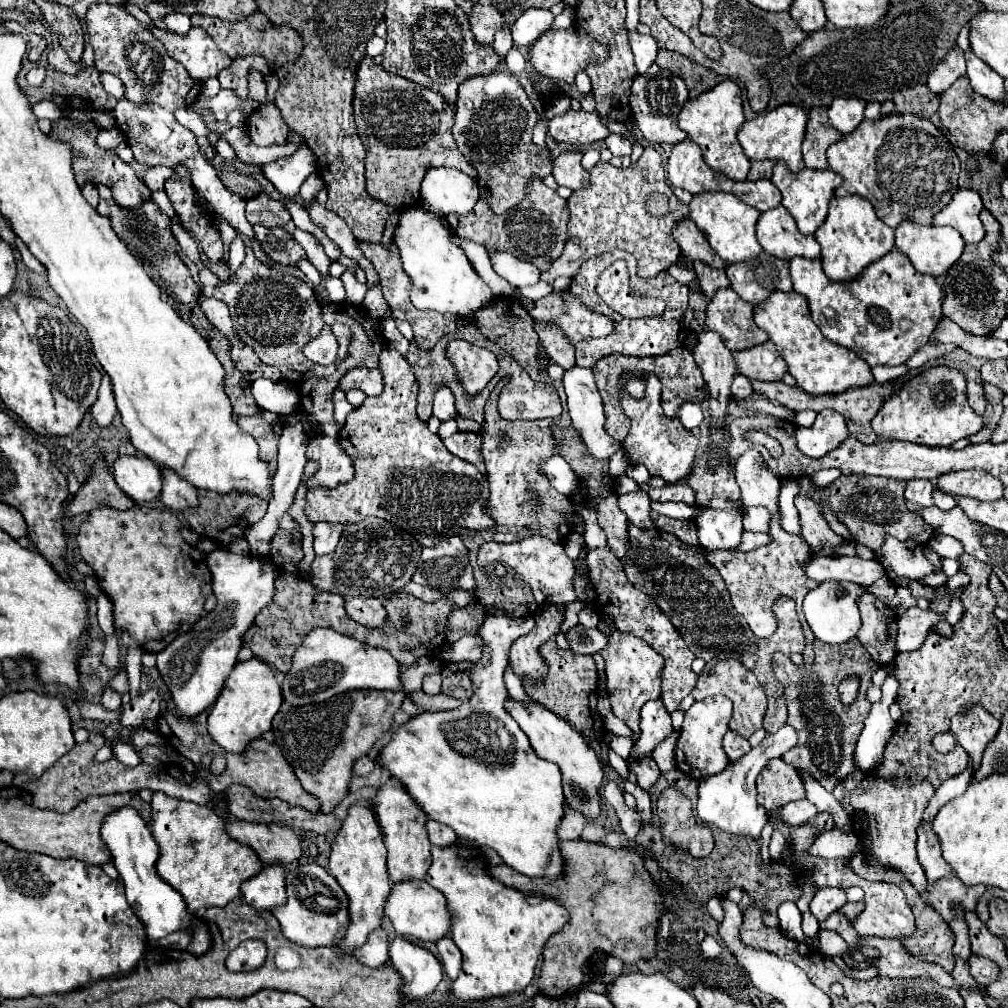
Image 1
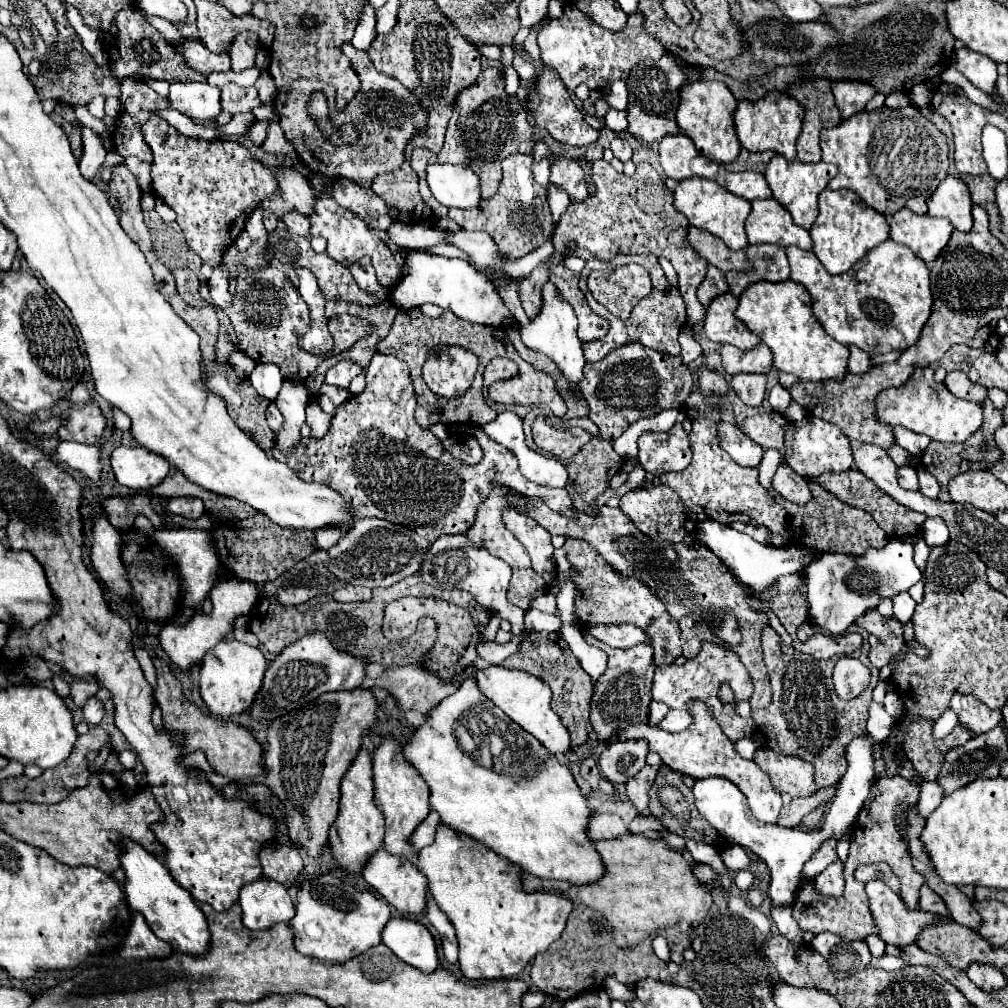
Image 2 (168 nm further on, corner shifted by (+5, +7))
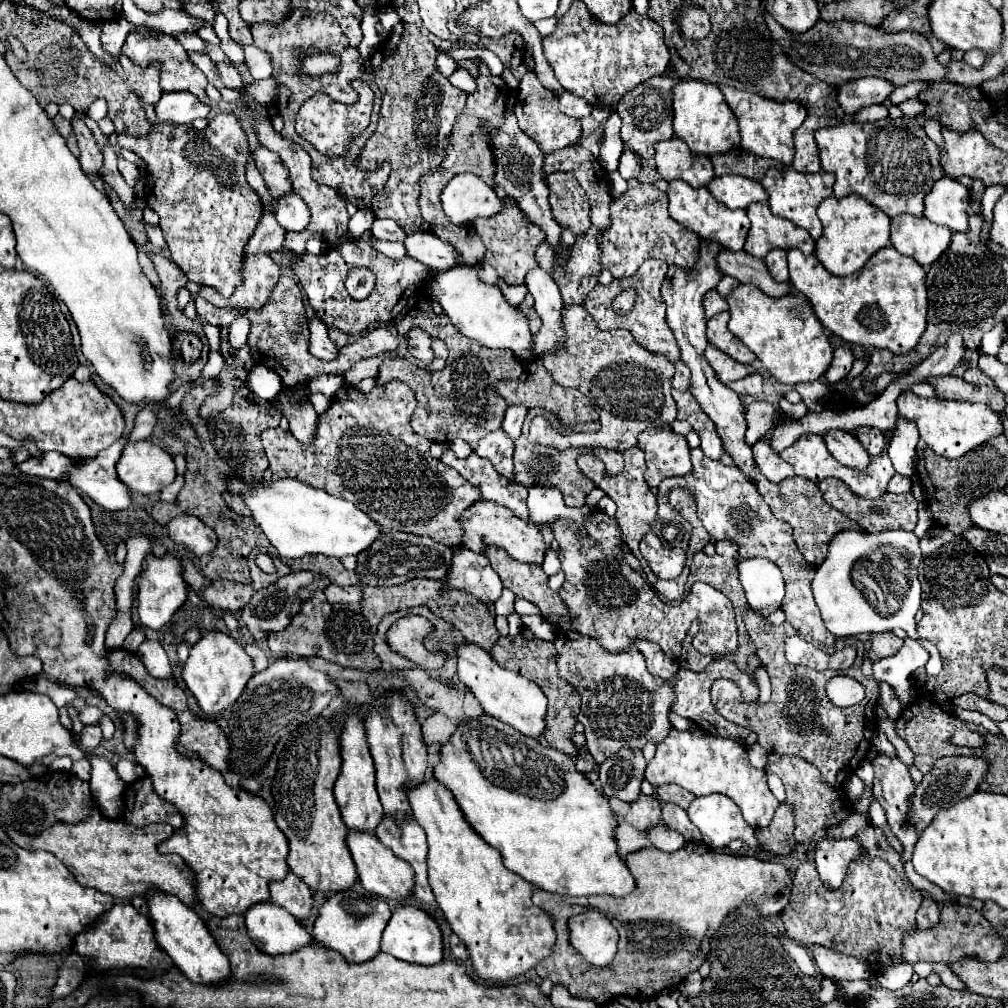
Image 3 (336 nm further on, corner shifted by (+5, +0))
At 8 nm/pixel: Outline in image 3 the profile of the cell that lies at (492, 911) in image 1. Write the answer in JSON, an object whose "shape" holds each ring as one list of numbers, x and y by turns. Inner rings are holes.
{"shape":[[430,779,412,793,408,793,410,805,414,811,414,819,422,825,422,829,428,835,428,883,436,895,438,907,446,915,452,931,464,941,474,973,488,981,490,985,506,985,506,981,512,981,520,975,524,975,528,969,536,967,544,957,552,955,552,947,556,943,556,931,554,931,554,919,540,907,532,907,532,885,524,881,520,875,508,871,502,865,500,853,492,849,490,845,484,845,472,829,468,829,468,823,464,821,464,815,460,813,460,807,456,807,456,801,452,793,440,785,436,779]]}

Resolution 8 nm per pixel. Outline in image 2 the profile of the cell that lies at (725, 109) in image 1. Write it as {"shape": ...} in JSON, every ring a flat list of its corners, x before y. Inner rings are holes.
{"shape":[[690,82,680,88,680,106,676,112,676,122,680,130,692,138,698,152,704,152,706,158,714,162,732,162,740,154,740,142,736,138,732,114,736,110,736,98,724,82]]}

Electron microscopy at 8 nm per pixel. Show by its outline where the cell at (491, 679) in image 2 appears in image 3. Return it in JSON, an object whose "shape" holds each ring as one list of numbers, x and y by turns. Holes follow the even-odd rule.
{"shape":[[466,643,466,645,458,645,458,679,470,687,470,691,474,693,474,697,480,701,482,709,500,719,502,723,512,725,514,729,518,729,520,733,532,737,532,739,542,739,546,727,546,695,526,677,506,671,502,669,496,661,492,661,490,653,480,649,478,645]]}

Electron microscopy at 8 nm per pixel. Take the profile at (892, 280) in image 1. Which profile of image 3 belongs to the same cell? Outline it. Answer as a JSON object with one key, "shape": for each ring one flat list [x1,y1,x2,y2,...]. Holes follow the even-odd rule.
{"shape":[[892,247,880,249,866,265,848,277,836,277,822,269,814,255,788,251,790,283,808,297,820,323,842,341,864,349,888,349,894,355,908,355,926,329,926,273,912,259]]}

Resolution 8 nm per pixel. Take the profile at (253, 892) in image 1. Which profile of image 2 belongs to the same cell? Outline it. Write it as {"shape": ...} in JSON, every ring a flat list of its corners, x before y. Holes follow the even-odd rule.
{"shape":[[266,878,242,888,240,906,242,922,248,930,268,930,278,922,290,922,296,912,288,890]]}

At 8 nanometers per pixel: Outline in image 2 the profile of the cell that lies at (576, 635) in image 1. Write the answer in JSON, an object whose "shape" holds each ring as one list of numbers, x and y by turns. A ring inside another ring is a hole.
{"shape":[[630,622,626,624,602,624,602,626,592,626,586,628,594,638,606,642,608,646,614,648,632,648,636,644,650,644,648,634,640,630,638,626,632,626]]}

